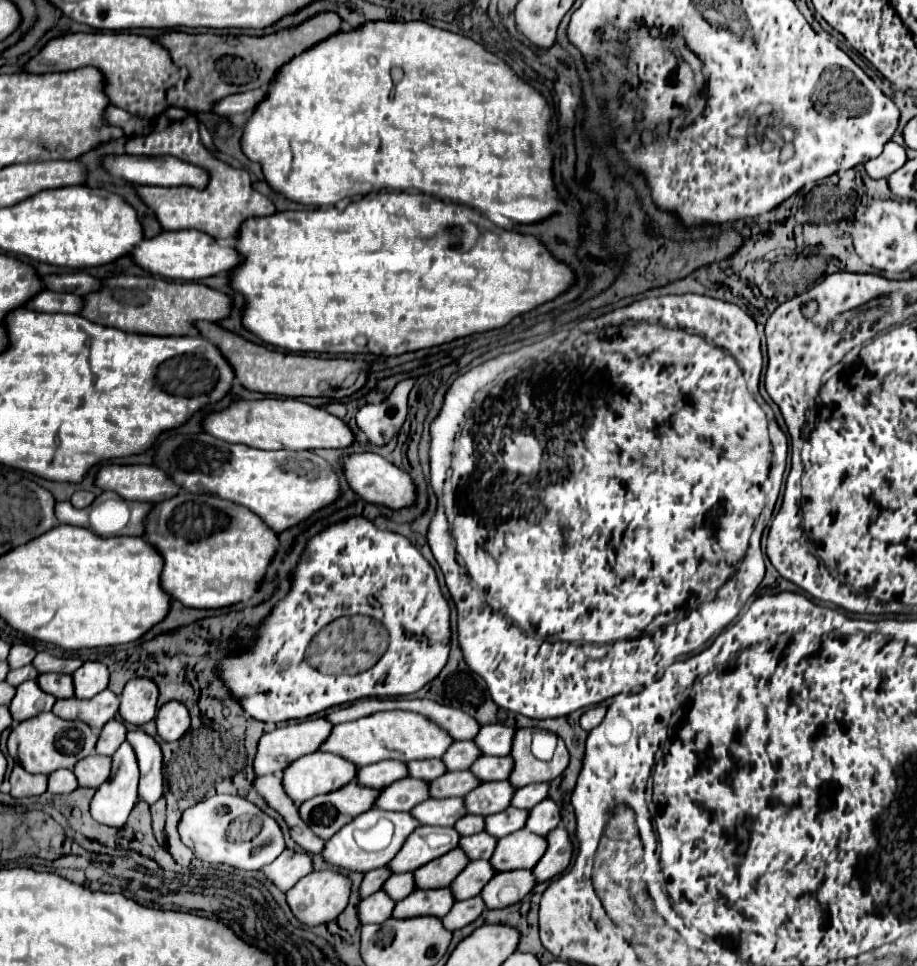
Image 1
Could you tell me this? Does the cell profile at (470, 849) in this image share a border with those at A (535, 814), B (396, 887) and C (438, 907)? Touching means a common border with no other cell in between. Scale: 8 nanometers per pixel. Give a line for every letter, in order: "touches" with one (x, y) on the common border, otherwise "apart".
A: apart
B: apart
C: apart

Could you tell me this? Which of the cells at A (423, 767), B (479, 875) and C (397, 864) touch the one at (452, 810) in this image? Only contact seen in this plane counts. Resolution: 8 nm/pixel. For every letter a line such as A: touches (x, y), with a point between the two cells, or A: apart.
A: apart
B: apart
C: touches (437, 825)

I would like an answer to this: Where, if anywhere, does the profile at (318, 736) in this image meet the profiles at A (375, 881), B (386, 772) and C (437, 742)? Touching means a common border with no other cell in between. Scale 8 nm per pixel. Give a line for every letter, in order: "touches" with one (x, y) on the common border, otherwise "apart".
A: apart
B: apart
C: touches (326, 738)

